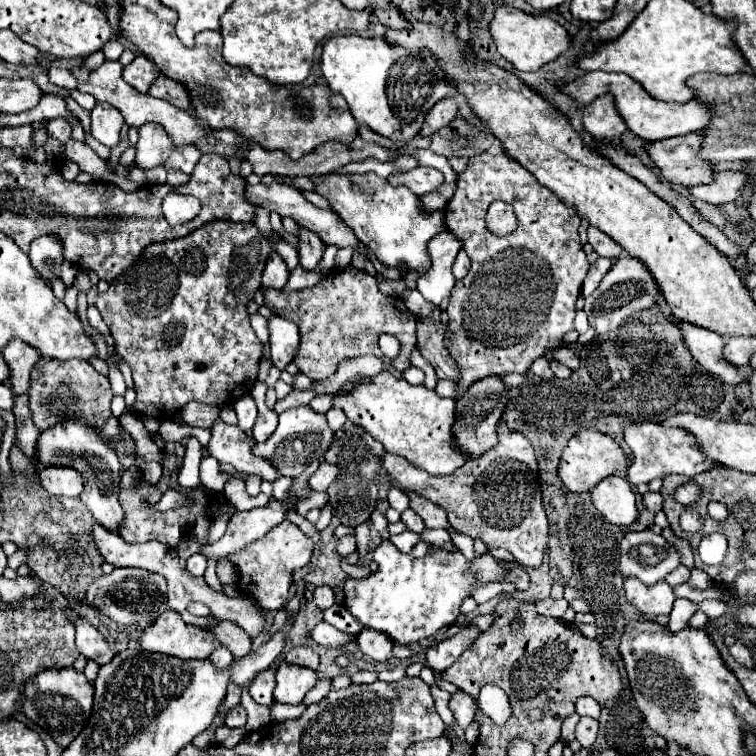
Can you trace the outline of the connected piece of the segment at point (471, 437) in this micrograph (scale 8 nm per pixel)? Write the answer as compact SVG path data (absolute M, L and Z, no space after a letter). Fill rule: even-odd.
M483 378L481 382L473 382L467 388L467 394L463 394L457 400L455 408L455 424L453 434L459 444L459 450L465 454L471 454L471 458L479 458L489 448L497 444L497 426L501 420L501 414L505 410L505 396L509 394L509 388L501 378Z

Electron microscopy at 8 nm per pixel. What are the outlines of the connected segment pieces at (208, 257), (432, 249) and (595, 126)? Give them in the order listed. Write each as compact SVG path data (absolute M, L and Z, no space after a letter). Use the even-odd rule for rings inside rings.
M207 222L207 226L201 226L199 230L187 234L183 238L175 238L175 242L157 242L157 244L147 246L143 250L143 254L139 254L139 258L123 274L119 274L119 278L115 278L115 282L109 284L109 290L95 298L95 306L99 308L103 322L109 326L109 330L115 338L117 354L133 370L133 382L135 382L135 392L137 392L137 400L133 406L135 412L163 422L163 420L171 420L191 400L219 406L219 404L233 404L235 400L239 400L241 396L251 392L253 382L257 380L257 368L259 368L263 348L249 324L247 304L253 300L255 292L261 288L261 274L265 270L265 264L267 264L267 258L271 252L275 252L273 242L253 222Z
M441 232L429 242L429 256L431 256L431 270L419 278L417 290L435 306L441 304L445 296L451 294L455 286L455 278L451 274L453 260L461 250L461 242L449 232Z
M609 94L599 96L585 106L583 126L595 138L617 138L627 130L627 124L615 110L615 98Z

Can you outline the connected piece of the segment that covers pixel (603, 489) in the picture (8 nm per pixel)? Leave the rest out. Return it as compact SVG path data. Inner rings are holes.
M617 474L601 480L591 490L591 500L595 508L607 518L609 524L629 526L637 520L637 496L629 482Z

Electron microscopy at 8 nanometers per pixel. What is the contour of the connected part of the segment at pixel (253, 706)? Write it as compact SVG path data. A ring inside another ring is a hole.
M243 688L243 692L241 692L241 706L245 708L249 715L249 720L247 720L245 726L248 732L255 732L255 730L259 730L259 728L263 728L263 726L269 724L269 708L263 706L263 704L257 704L257 702L249 696L247 688Z

